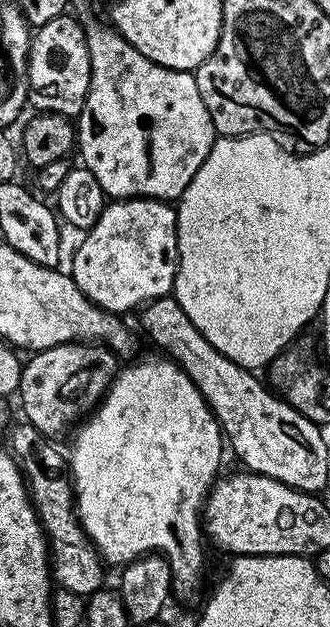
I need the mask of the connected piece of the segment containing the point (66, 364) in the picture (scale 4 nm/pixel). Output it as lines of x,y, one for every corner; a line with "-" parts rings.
76,341
36,351
22,364
17,399
23,406
22,418
45,437
70,432
103,402
111,380
120,370
116,352
103,343

